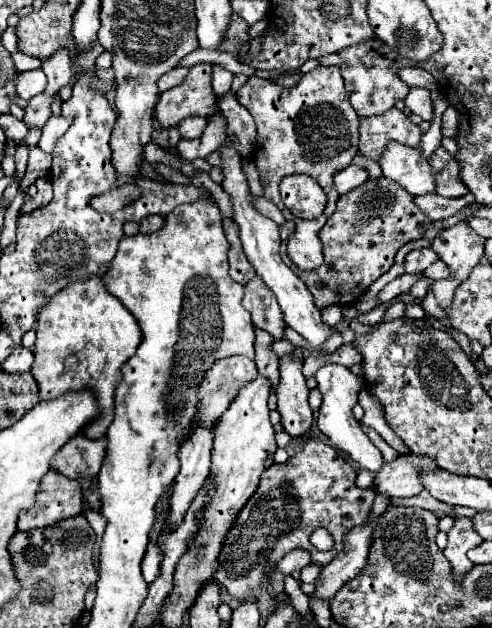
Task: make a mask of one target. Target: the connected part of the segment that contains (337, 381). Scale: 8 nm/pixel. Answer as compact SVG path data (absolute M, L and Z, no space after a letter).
M336 363L322 365L316 371L314 377L316 377L318 389L322 391L322 397L324 397L324 401L318 409L318 427L320 427L320 431L332 441L334 447L344 451L360 469L368 469L372 473L378 473L384 465L382 453L374 447L374 443L368 439L368 435L362 431L360 423L352 415L352 407L358 401L358 393L360 393L360 389L364 389L364 379L360 375L354 375L348 367L342 367L342 365L336 365Z

